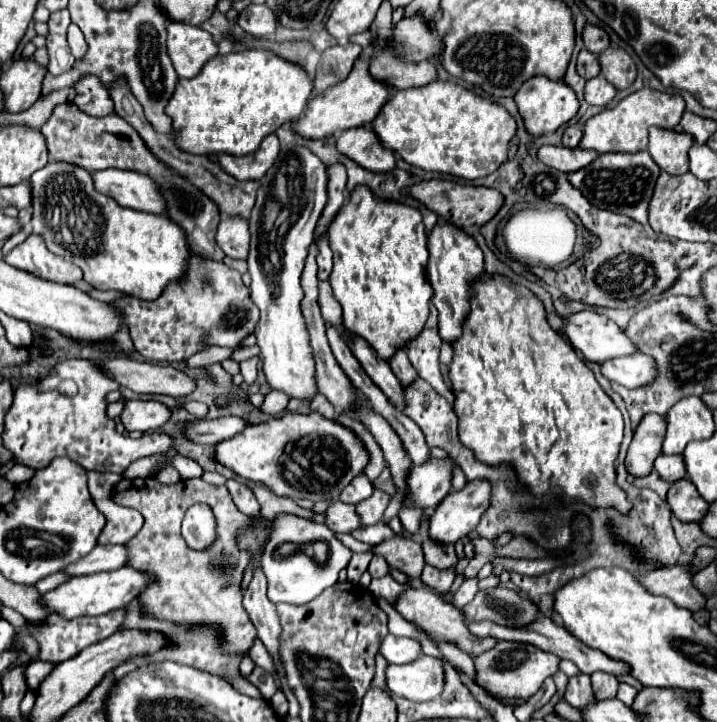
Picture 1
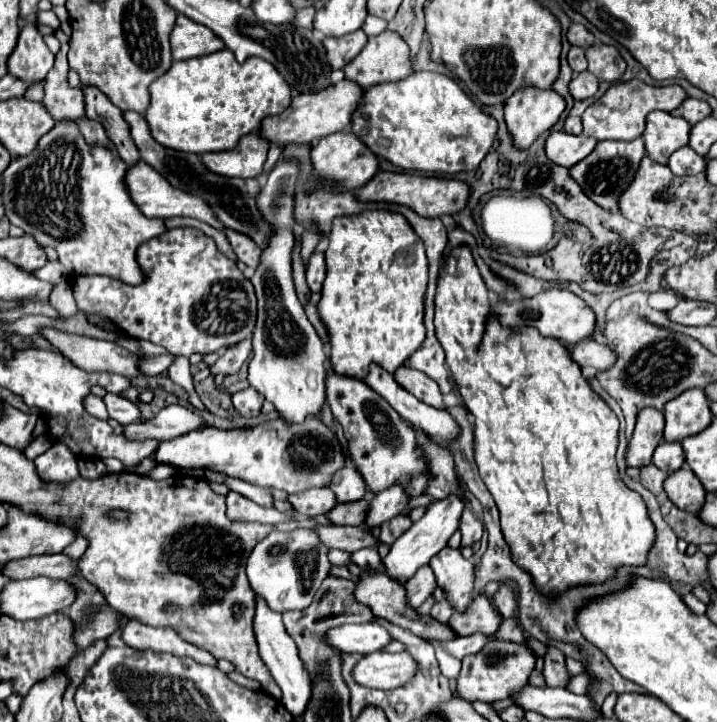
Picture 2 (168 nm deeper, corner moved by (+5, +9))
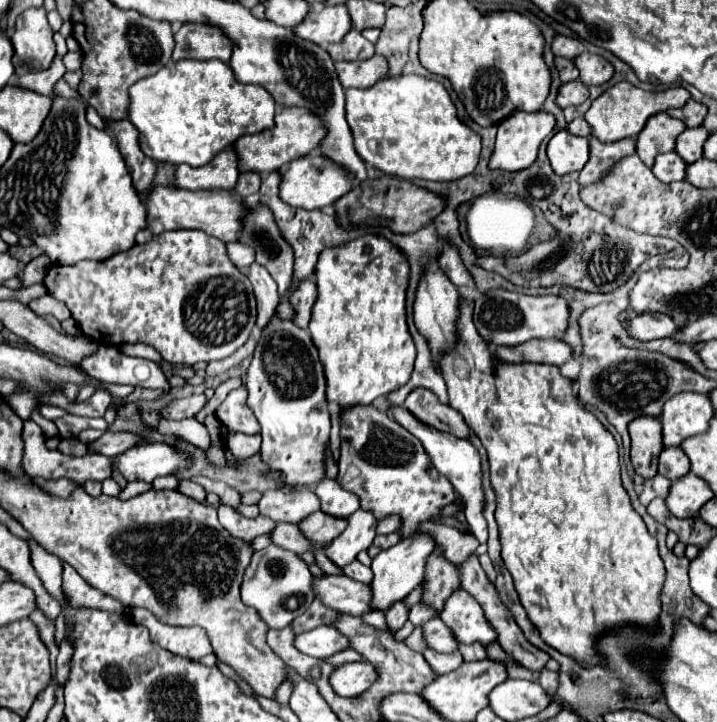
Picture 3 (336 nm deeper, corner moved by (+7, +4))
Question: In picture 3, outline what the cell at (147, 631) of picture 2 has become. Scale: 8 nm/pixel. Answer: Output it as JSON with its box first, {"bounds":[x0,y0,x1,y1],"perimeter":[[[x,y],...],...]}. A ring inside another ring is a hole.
{"bounds":[131,608,211,660],"perimeter":[[[133,608],[131,610],[133,622],[145,626],[149,630],[149,638],[153,644],[169,650],[171,654],[177,654],[181,658],[199,660],[207,654],[211,654],[211,644],[205,634],[205,630],[191,626],[191,628],[179,628],[179,626],[165,626],[149,614],[149,610]]]}

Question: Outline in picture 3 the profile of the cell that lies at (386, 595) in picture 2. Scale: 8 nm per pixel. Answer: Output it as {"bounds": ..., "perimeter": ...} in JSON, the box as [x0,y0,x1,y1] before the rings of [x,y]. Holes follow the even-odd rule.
{"bounds":[315,574,373,616],"perimeter":[[[345,574],[315,578],[315,594],[341,614],[363,616],[373,612],[373,590],[369,584],[361,584]]]}

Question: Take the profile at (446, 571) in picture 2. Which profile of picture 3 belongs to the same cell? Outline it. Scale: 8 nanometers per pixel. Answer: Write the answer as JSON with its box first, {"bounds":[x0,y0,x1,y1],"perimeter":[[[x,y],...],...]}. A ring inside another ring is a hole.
{"bounds":[439,588,497,646],"perimeter":[[[457,588],[443,606],[443,612],[439,616],[457,636],[459,642],[481,642],[487,646],[491,640],[497,638],[493,628],[487,624],[487,618],[481,610],[481,606],[475,602],[473,596],[467,594],[467,590]]]}

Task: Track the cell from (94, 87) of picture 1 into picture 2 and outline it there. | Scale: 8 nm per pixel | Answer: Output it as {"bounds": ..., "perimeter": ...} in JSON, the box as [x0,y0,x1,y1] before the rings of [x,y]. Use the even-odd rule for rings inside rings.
{"bounds":[83,89,139,167],"perimeter":[[[83,89],[85,93],[85,113],[89,119],[99,121],[107,129],[107,137],[111,137],[111,143],[115,145],[117,153],[123,157],[123,161],[131,167],[135,161],[139,161],[139,149],[133,143],[129,123],[123,117],[123,111],[119,111],[99,89]]]}

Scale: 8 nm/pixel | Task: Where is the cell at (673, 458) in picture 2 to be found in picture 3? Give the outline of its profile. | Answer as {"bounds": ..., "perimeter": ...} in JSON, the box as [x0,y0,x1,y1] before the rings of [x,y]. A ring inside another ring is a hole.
{"bounds":[659,448,689,480],"perimeter":[[[663,448],[659,456],[659,474],[677,480],[689,472],[689,458],[681,448]]]}

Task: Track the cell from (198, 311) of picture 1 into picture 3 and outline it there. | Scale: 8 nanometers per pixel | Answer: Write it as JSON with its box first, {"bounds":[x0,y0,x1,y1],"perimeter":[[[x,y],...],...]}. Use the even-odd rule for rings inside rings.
{"bounds":[43,230,257,364],"perimeter":[[[173,230],[173,232],[165,232],[165,234],[157,234],[151,242],[147,244],[137,244],[133,246],[133,250],[127,250],[125,254],[117,254],[113,258],[109,258],[109,262],[93,262],[93,260],[85,260],[85,262],[79,262],[77,266],[49,266],[47,268],[47,276],[43,280],[47,292],[51,296],[55,296],[57,300],[65,302],[67,308],[71,310],[71,316],[77,320],[79,326],[83,326],[83,334],[89,336],[91,340],[99,342],[101,344],[111,344],[111,346],[121,346],[121,344],[149,344],[153,346],[167,362],[171,364],[195,364],[195,362],[211,362],[211,360],[221,360],[221,358],[227,358],[231,356],[237,348],[241,348],[249,334],[251,334],[251,328],[255,326],[255,320],[257,320],[257,306],[255,306],[255,298],[253,298],[253,288],[249,286],[249,278],[245,278],[245,274],[241,270],[235,268],[235,264],[227,258],[225,254],[225,244],[223,242],[217,242],[217,238],[209,238],[205,232],[199,232],[199,230]]]}

